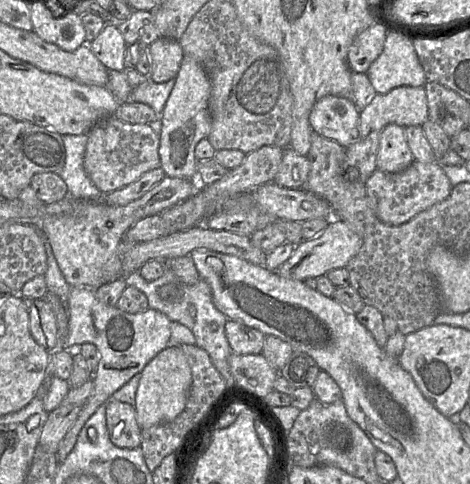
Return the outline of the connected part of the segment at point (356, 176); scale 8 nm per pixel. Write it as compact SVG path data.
M400 86L386 94L377 94L373 100L359 112L359 138L346 148L345 178L349 181L366 183L377 169L376 160L382 130L389 124L402 127L422 126L429 119L428 101L425 87Z

